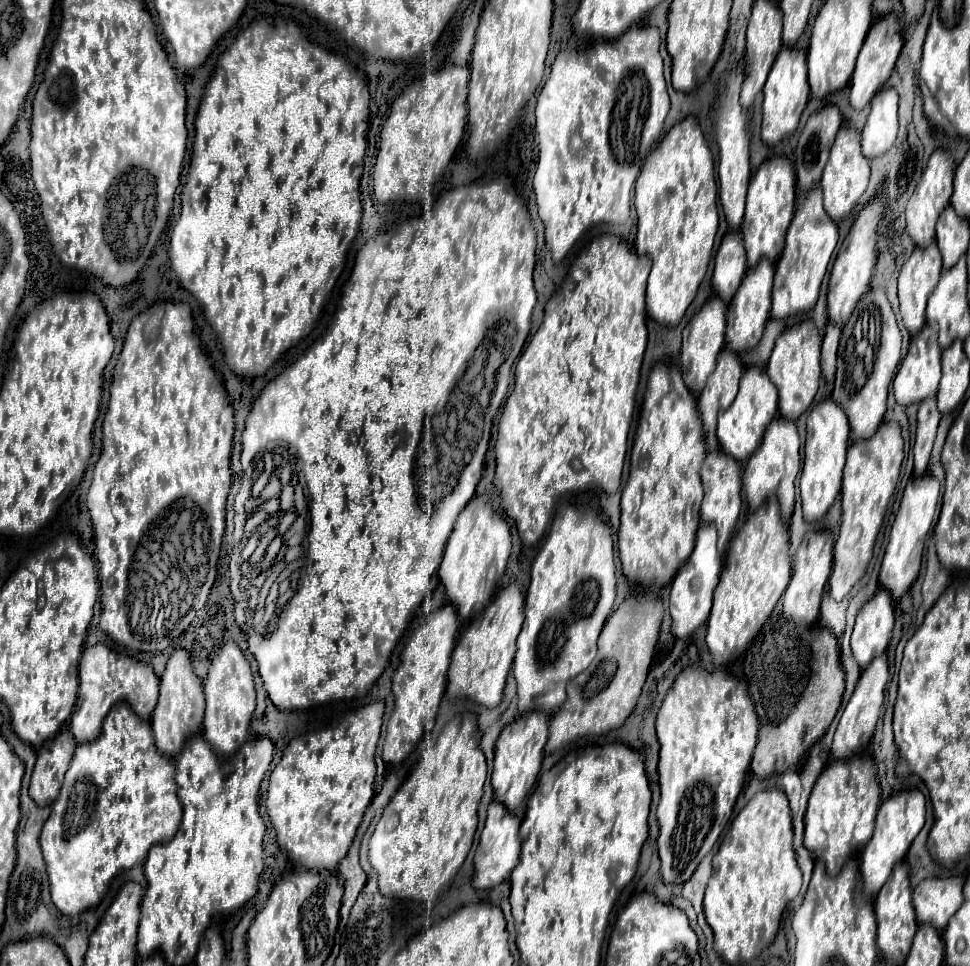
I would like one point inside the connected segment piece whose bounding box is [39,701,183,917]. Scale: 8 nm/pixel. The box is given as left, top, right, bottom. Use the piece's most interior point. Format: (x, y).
(119, 798)

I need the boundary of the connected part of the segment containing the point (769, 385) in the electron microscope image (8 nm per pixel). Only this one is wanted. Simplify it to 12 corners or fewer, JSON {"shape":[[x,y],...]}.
{"shape":[[763,367],[741,377],[719,415],[721,449],[745,461],[777,415],[777,387]]}

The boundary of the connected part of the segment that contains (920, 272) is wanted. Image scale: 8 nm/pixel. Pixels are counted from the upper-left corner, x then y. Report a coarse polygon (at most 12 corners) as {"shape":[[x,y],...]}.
{"shape":[[915,249],[899,273],[903,325],[917,335],[937,287],[941,253]]}

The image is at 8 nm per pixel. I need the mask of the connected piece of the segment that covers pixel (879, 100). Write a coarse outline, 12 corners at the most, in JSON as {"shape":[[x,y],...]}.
{"shape":[[881,89],[861,133],[867,159],[897,137],[897,91]]}

